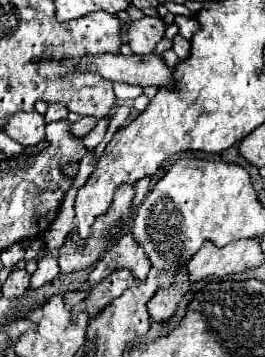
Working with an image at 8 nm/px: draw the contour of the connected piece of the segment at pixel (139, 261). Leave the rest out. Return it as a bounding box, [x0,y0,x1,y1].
[88,233,150,287]

